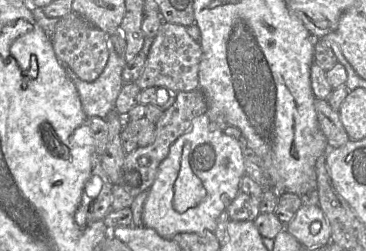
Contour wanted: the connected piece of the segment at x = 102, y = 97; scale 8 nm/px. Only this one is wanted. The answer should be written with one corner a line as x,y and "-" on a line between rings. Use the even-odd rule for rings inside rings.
111,37
108,41
108,50
107,64
99,77
92,82
83,81
67,63
58,61
75,85
87,117
105,118
115,109
117,98
124,86
122,71
127,62
125,56
116,52

